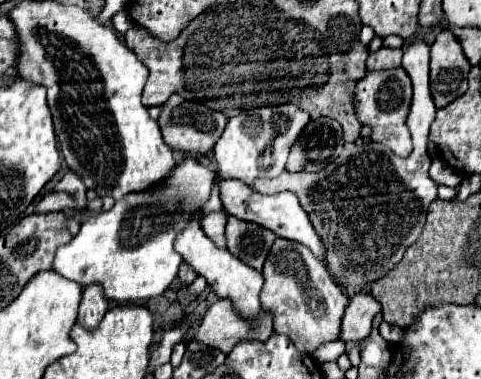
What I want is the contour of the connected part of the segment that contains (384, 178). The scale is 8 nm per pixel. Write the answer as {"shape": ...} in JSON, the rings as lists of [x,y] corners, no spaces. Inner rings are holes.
{"shape":[[[414,39],[406,49],[404,49],[404,57],[402,57],[402,67],[406,69],[406,73],[412,79],[412,103],[410,103],[410,111],[406,117],[406,125],[410,129],[412,135],[412,143],[414,149],[410,153],[410,157],[400,159],[396,155],[382,155],[382,145],[374,143],[374,141],[366,141],[366,143],[346,143],[344,151],[340,153],[340,157],[330,163],[326,169],[322,169],[320,173],[290,173],[284,171],[274,179],[256,179],[250,187],[258,193],[270,195],[270,193],[278,193],[278,191],[292,191],[298,199],[300,205],[304,207],[304,211],[308,213],[312,225],[316,227],[318,235],[322,237],[328,253],[326,253],[326,261],[328,261],[328,271],[330,275],[336,279],[338,285],[342,285],[344,289],[354,289],[354,287],[364,287],[380,277],[384,277],[404,255],[404,251],[412,245],[412,241],[418,239],[418,235],[422,233],[424,221],[426,221],[426,213],[430,203],[436,199],[436,183],[430,179],[428,175],[428,167],[430,167],[430,155],[426,151],[426,139],[428,139],[428,129],[434,121],[434,101],[430,95],[430,85],[428,85],[428,63],[430,63],[430,45],[424,39]]]}

